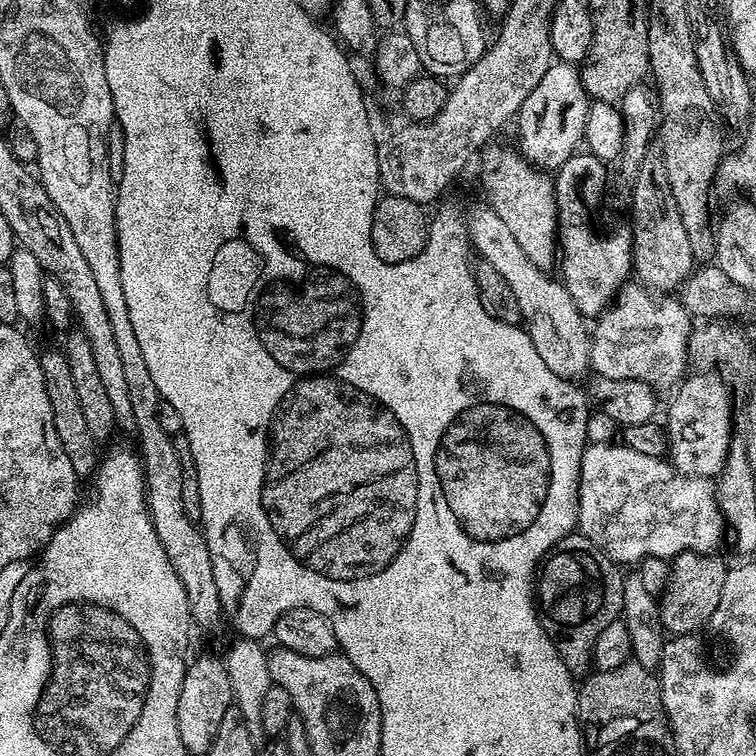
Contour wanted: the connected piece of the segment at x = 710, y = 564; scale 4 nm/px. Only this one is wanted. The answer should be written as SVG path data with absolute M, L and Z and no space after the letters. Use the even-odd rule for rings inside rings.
M683 552L672 557L668 570L668 581L658 597L660 621L664 623L665 633L672 636L691 636L699 633L700 627L711 621L714 610L718 610L718 598L722 598L722 582L726 582L729 565L719 560L719 555L706 552Z

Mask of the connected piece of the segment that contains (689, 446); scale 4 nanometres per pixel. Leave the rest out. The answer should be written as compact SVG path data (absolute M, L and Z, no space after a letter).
M689 375L671 393L673 396L668 404L668 424L666 423L666 456L681 476L715 478L725 468L728 451L734 440L732 400L728 397L723 382L714 378L715 375L694 375L696 376Z

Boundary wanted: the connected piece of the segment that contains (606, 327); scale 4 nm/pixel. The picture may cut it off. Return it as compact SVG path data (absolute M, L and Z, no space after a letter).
M629 282L616 293L616 299L600 313L599 316L595 317L594 324L596 329L593 327L590 332L591 337L591 371L596 371L600 378L604 380L641 380L643 384L649 384L653 390L661 390L660 388L671 389L673 386L681 383L682 377L685 375L684 367L689 367L688 359L688 338L689 333L694 328L694 321L687 317L687 310L685 307L681 307L675 299L672 298L661 298L659 295L653 294L648 291L647 288L641 286L636 282Z

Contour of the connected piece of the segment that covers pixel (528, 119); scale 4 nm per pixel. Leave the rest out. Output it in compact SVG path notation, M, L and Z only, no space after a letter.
M554 62L542 74L538 86L530 90L530 98L522 102L515 117L516 132L520 135L518 151L533 168L555 170L566 158L577 155L586 130L586 114L590 98L580 81L580 68L574 64Z

